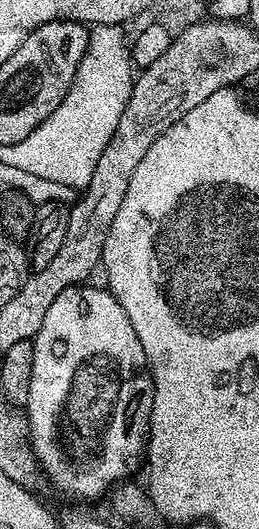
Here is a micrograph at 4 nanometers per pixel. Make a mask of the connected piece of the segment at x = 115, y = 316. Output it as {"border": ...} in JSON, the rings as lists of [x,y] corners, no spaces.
{"border":[[[84,283],[69,287],[61,291],[61,295],[57,295],[57,299],[53,299],[53,303],[50,304],[49,311],[45,314],[45,323],[41,323],[41,331],[37,331],[37,335],[33,338],[35,342],[33,380],[29,383],[29,399],[25,406],[27,426],[31,428],[31,446],[39,461],[39,467],[43,470],[44,478],[48,482],[51,480],[57,492],[72,497],[70,500],[75,503],[91,503],[87,501],[93,500],[94,497],[101,496],[102,498],[112,486],[119,482],[126,482],[132,476],[130,473],[138,465],[140,468],[145,457],[147,434],[151,432],[151,408],[155,390],[155,385],[151,382],[147,356],[141,347],[141,339],[137,339],[137,331],[133,331],[133,323],[129,323],[129,315],[125,315],[125,307],[117,303],[110,289],[106,287],[98,289],[97,286],[91,284]]]}

